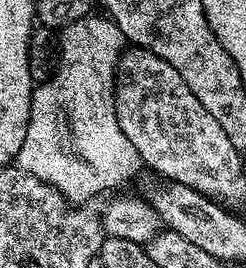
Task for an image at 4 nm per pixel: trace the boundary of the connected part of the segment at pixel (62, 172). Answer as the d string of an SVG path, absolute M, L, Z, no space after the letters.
M102 17L73 20L73 24L63 27L59 34L59 67L49 81L38 83L31 91L29 128L25 128L25 144L21 144L17 159L19 169L37 176L37 180L45 180L72 204L90 203L90 198L125 185L141 170L137 148L121 132L115 107L115 70L125 49L125 39L110 17Z

